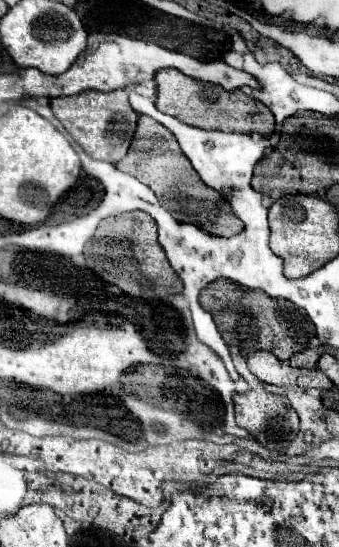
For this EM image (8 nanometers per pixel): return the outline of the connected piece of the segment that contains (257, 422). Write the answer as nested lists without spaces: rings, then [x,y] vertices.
[[[254,388],[248,394],[236,394],[234,406],[236,406],[236,424],[248,430],[268,450],[274,450],[274,452],[286,450],[286,446],[298,434],[298,414],[294,412],[288,398],[284,396],[270,394],[264,388]]]

